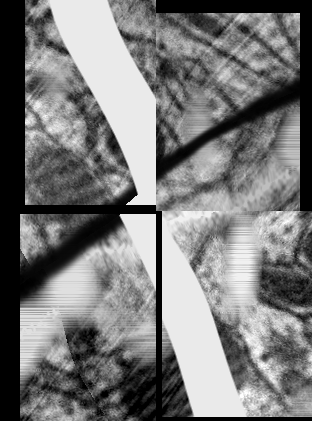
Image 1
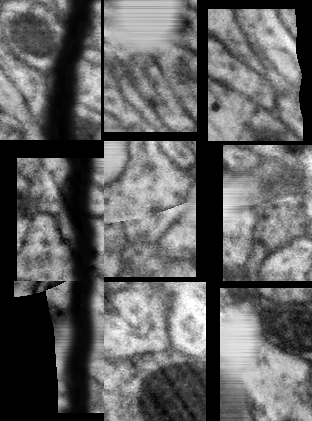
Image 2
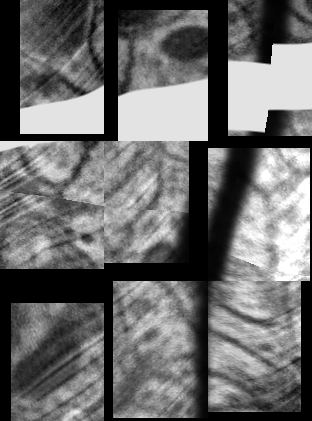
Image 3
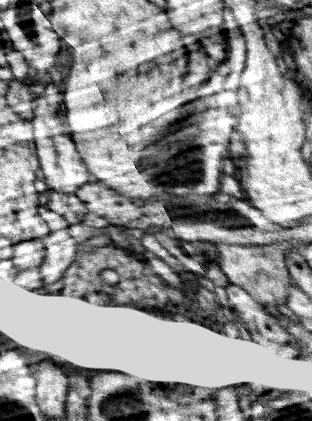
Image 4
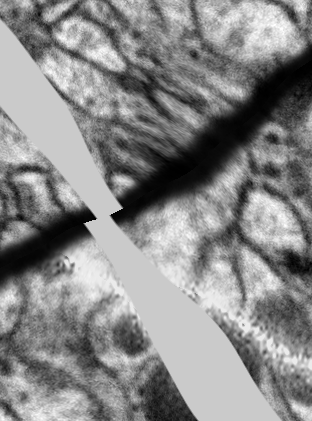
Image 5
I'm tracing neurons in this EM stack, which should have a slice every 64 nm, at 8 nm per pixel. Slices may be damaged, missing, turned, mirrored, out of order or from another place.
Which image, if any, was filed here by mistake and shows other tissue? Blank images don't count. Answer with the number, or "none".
4

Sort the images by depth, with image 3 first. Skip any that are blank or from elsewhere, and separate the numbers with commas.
3, 5, 1, 2

